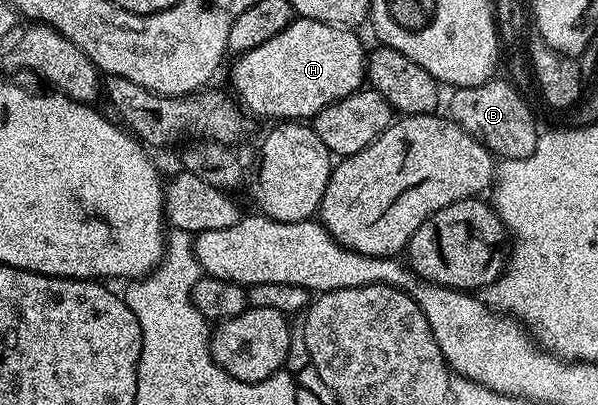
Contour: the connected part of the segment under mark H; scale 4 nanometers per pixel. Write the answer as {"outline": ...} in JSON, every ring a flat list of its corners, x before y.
{"outline":[[297,17,286,29,279,31,279,35,271,35,267,43,259,43,259,47,240,54,234,60,237,62,233,65,232,92,242,110,248,111,254,118,312,119,331,102,343,99,362,88,365,81,367,49,366,46,361,46,357,35,352,29,340,29,306,17]]}

